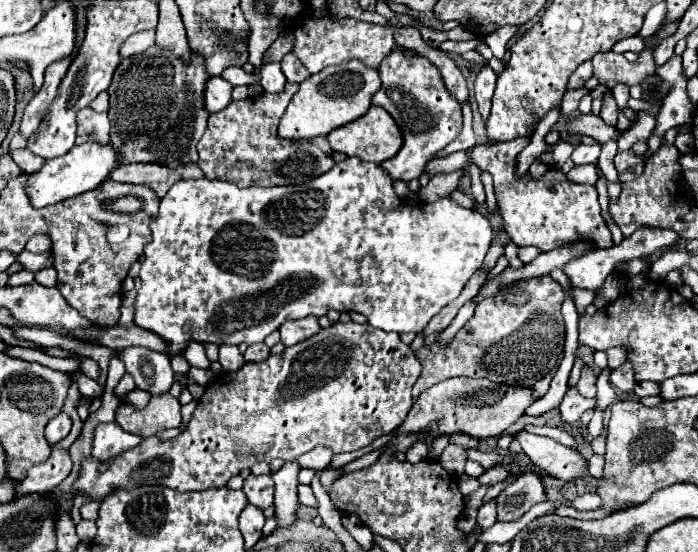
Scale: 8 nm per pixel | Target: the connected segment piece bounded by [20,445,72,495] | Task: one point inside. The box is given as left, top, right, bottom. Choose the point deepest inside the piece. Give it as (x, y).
(42, 477)

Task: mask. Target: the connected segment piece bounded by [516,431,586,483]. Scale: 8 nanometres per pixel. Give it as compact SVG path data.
M520 431L516 437L522 445L522 451L530 457L538 471L568 483L586 479L586 459L578 451L560 445L550 437L532 435L528 431Z

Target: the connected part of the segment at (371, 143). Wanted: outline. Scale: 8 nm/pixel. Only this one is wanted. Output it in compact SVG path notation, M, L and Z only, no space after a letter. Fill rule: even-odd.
M370 107L368 113L364 117L360 117L358 121L352 121L348 125L342 125L340 129L334 129L328 135L328 141L330 141L334 151L340 151L348 157L358 157L358 159L374 163L374 165L380 165L382 161L396 155L404 143L396 121L382 107Z

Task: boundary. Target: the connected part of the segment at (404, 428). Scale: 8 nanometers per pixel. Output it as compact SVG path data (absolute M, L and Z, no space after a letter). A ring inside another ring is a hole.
M454 377L446 379L430 389L422 391L414 401L408 417L396 431L396 435L386 443L386 453L406 453L414 443L426 443L428 437L440 435L454 435L464 433L474 439L488 439L498 437L504 429L516 423L524 409L532 405L532 389L524 387L510 387L510 385L496 385L490 379L470 379L470 377ZM418 435L418 437L408 437Z

